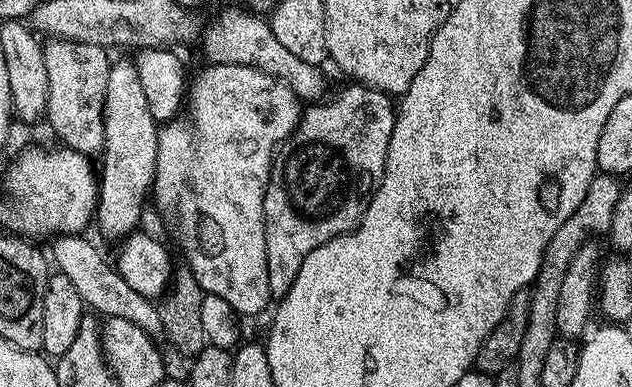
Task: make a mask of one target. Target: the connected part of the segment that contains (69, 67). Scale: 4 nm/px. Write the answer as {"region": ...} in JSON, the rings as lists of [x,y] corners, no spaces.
{"region":[[[50,40],[44,46],[44,64],[48,67],[48,104],[46,105],[45,121],[50,121],[50,126],[54,129],[54,134],[59,138],[61,145],[67,150],[75,150],[87,156],[101,155],[104,144],[104,100],[106,99],[106,89],[108,88],[108,72],[110,71],[111,55],[106,55],[107,51],[101,46],[89,46],[87,42],[64,42],[61,40]]]}

